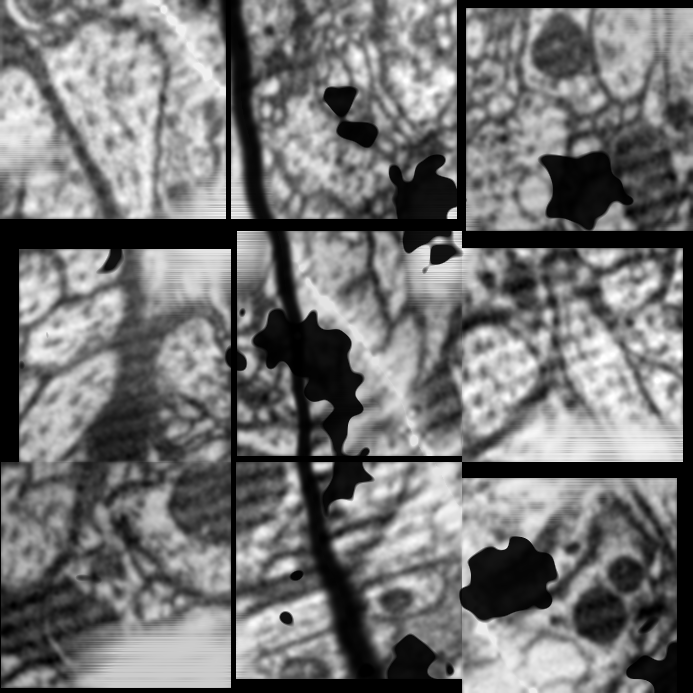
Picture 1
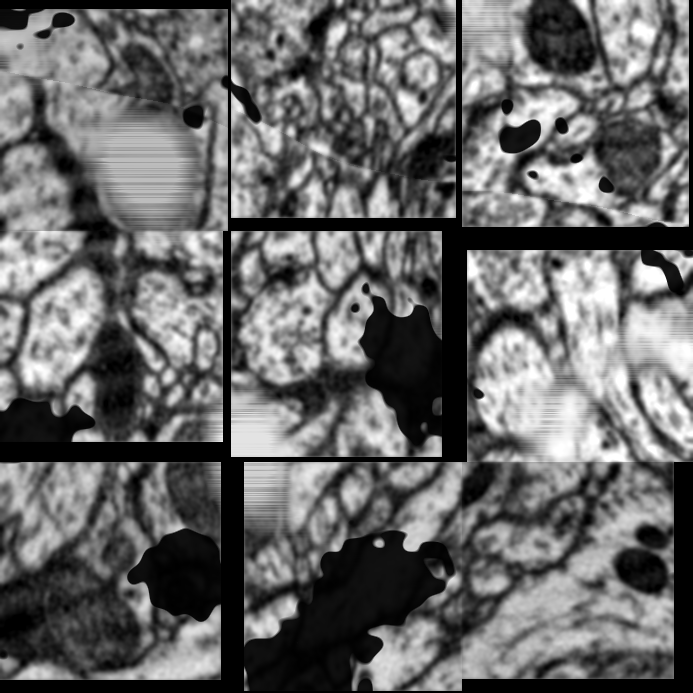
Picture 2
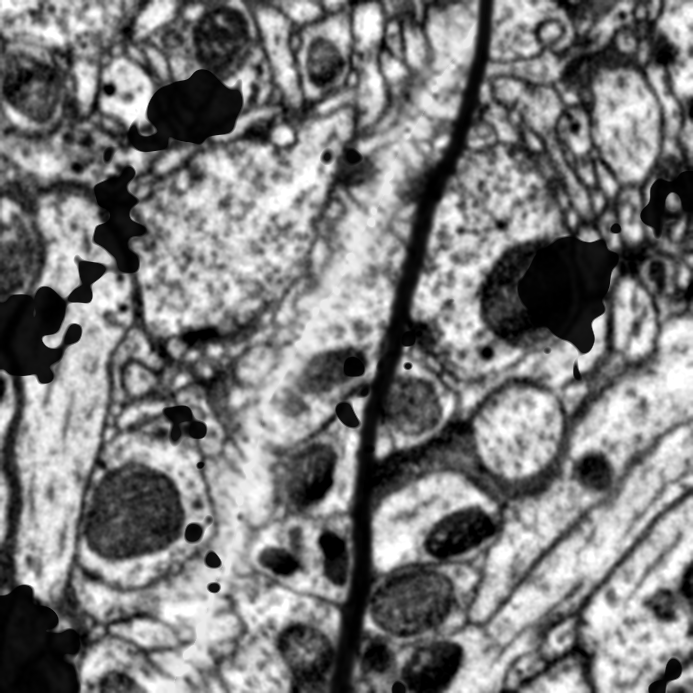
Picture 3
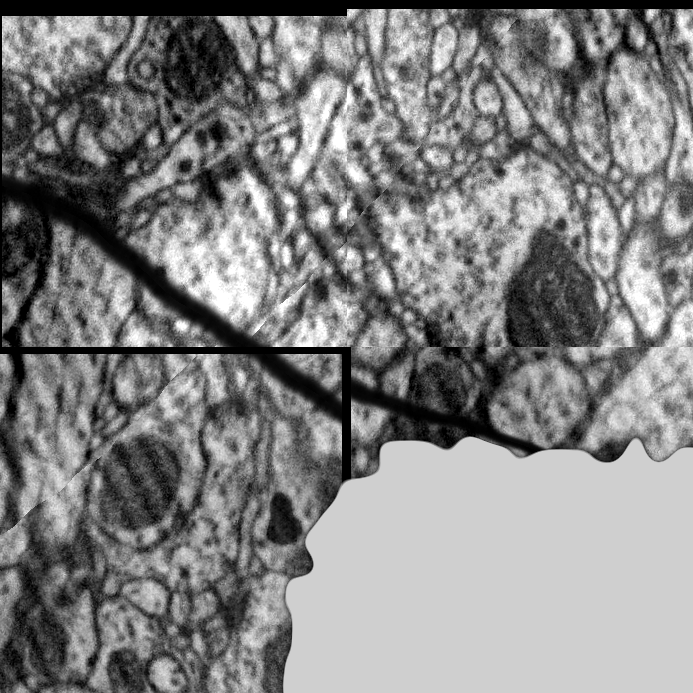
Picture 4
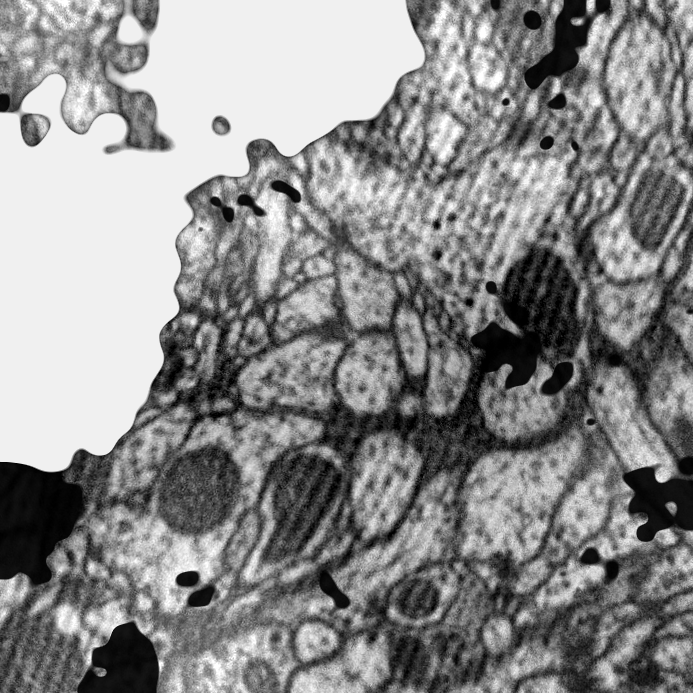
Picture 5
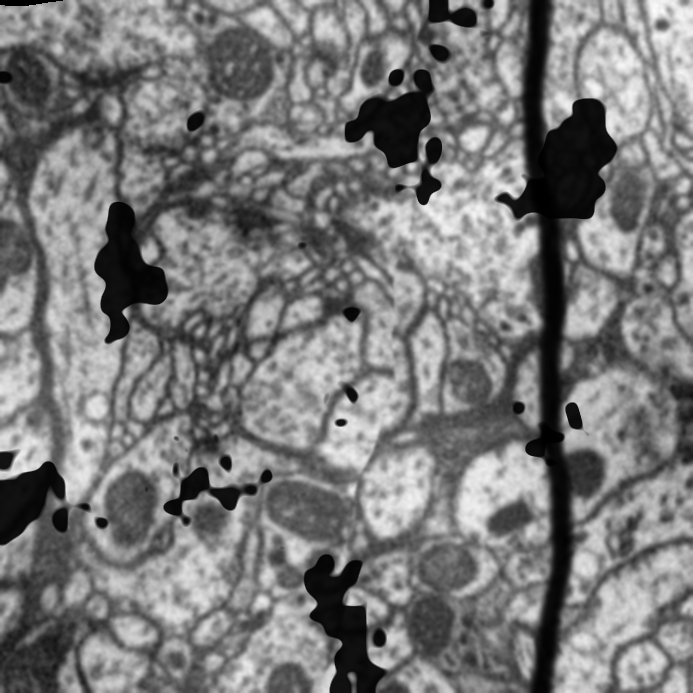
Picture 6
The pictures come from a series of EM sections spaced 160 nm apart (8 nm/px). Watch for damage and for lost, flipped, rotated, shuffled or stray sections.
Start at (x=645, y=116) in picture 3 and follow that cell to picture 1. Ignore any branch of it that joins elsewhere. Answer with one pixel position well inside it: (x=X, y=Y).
(x=622, y=34)

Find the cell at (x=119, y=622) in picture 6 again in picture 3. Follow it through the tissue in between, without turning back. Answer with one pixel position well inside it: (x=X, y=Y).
(x=148, y=633)

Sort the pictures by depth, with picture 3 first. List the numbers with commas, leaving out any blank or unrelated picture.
3, 4, 6, 5, 1, 2

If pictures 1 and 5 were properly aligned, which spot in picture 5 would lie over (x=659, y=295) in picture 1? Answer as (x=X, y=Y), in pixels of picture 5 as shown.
(x=673, y=297)

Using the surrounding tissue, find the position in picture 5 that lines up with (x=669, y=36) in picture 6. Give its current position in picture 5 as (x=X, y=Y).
(x=692, y=47)

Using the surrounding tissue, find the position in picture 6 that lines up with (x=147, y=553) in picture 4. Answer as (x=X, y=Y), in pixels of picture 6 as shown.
(x=132, y=594)

